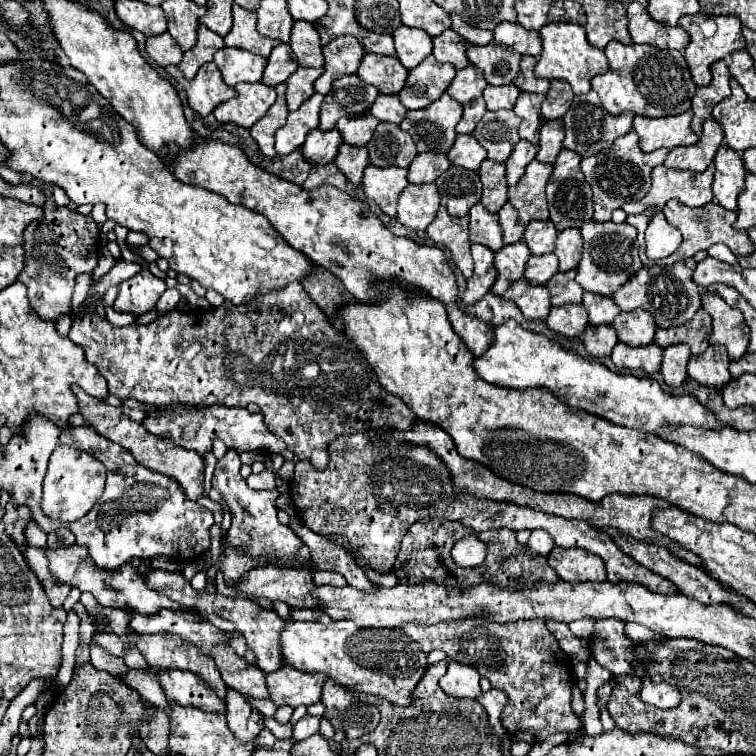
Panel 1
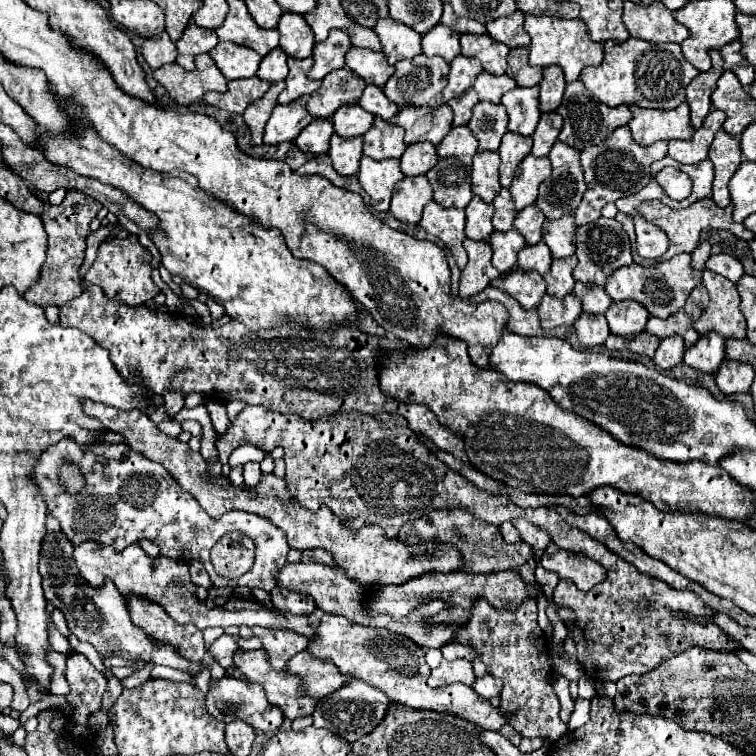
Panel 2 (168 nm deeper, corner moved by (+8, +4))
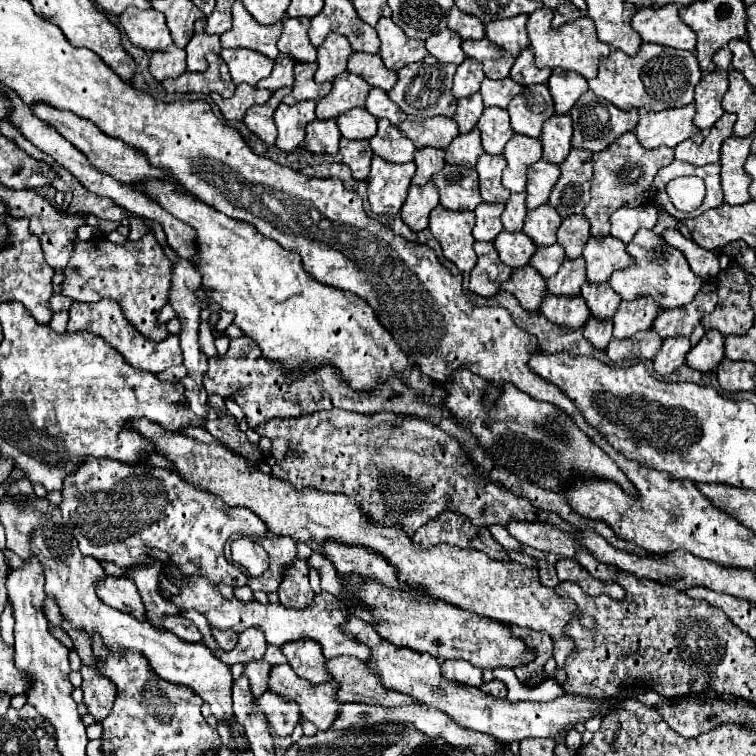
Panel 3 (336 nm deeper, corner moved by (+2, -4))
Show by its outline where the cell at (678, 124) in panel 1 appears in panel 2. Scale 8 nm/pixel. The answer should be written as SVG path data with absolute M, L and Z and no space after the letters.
M682 103L676 111L656 111L656 109L642 109L630 107L632 119L628 123L632 137L640 145L652 145L656 141L670 141L682 139L688 141L694 133L688 119L688 103Z

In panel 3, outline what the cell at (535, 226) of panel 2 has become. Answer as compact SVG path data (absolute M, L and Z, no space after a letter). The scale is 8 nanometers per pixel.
M540 205L538 209L528 211L528 219L524 223L524 233L528 233L528 237L538 245L538 247L546 247L546 245L554 245L556 243L556 231L562 223L562 217L558 215L558 211L552 205Z

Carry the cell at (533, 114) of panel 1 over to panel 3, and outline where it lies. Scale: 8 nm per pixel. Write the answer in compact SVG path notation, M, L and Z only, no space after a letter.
M538 83L524 87L522 93L510 101L508 113L512 129L516 133L528 137L540 137L544 119L554 115L554 101L548 91L548 85Z

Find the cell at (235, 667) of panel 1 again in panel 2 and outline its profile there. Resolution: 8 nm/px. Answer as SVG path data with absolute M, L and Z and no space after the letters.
M238 649L234 653L234 665L246 677L246 681L260 685L266 691L266 699L272 705L278 705L290 719L312 715L316 699L302 695L298 677L272 669L262 649L256 651Z

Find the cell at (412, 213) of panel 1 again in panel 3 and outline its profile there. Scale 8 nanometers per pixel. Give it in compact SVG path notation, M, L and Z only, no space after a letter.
M432 183L410 185L406 201L400 209L400 217L412 231L422 231L428 227L428 217L438 201L440 195Z

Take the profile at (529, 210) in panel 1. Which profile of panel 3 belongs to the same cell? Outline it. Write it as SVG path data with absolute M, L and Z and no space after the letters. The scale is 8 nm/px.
M546 159L536 161L530 169L528 169L528 185L526 185L526 203L528 209L536 209L544 203L548 203L550 191L556 183L556 179L560 177L560 169L556 163L550 163Z

